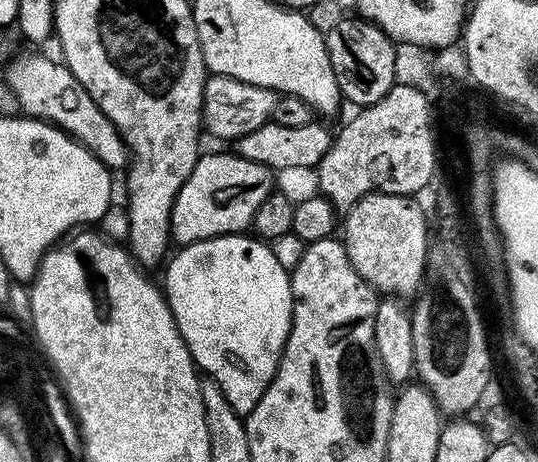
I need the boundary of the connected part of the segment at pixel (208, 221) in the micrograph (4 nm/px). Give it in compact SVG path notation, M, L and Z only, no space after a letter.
M230 152L199 155L192 174L174 199L170 235L179 245L185 246L198 240L211 240L213 236L245 233L254 223L260 202L264 202L275 188L275 173L267 165L248 161Z

